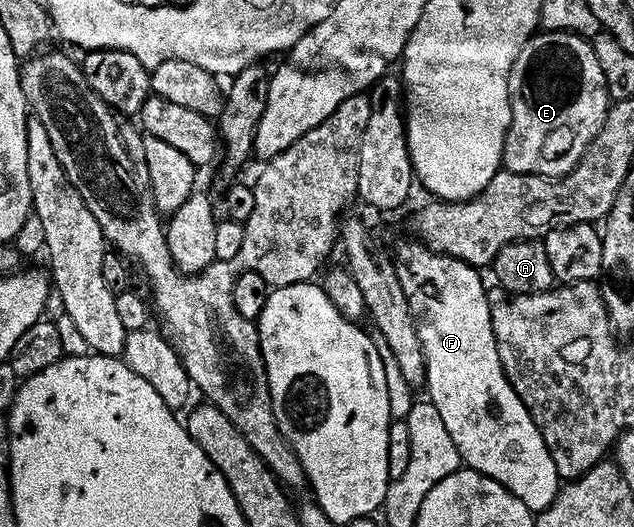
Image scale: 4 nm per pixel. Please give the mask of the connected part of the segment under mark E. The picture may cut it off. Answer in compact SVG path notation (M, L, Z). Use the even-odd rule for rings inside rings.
M549 32L531 38L524 52L520 52L510 77L510 103L514 125L506 141L505 169L512 174L536 174L551 180L561 180L573 174L582 163L582 157L600 136L612 105L593 45L579 34Z

